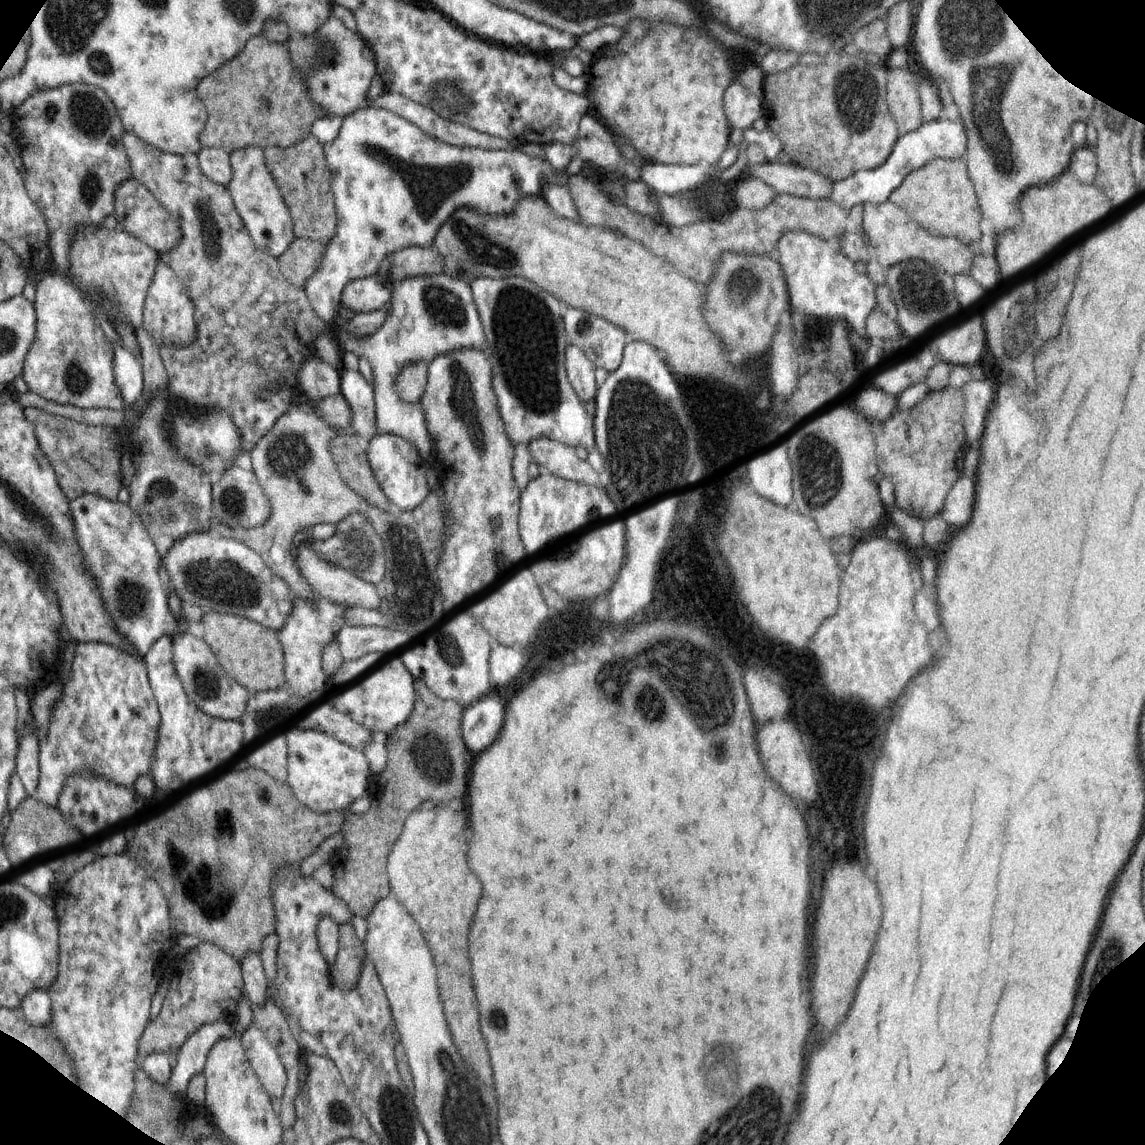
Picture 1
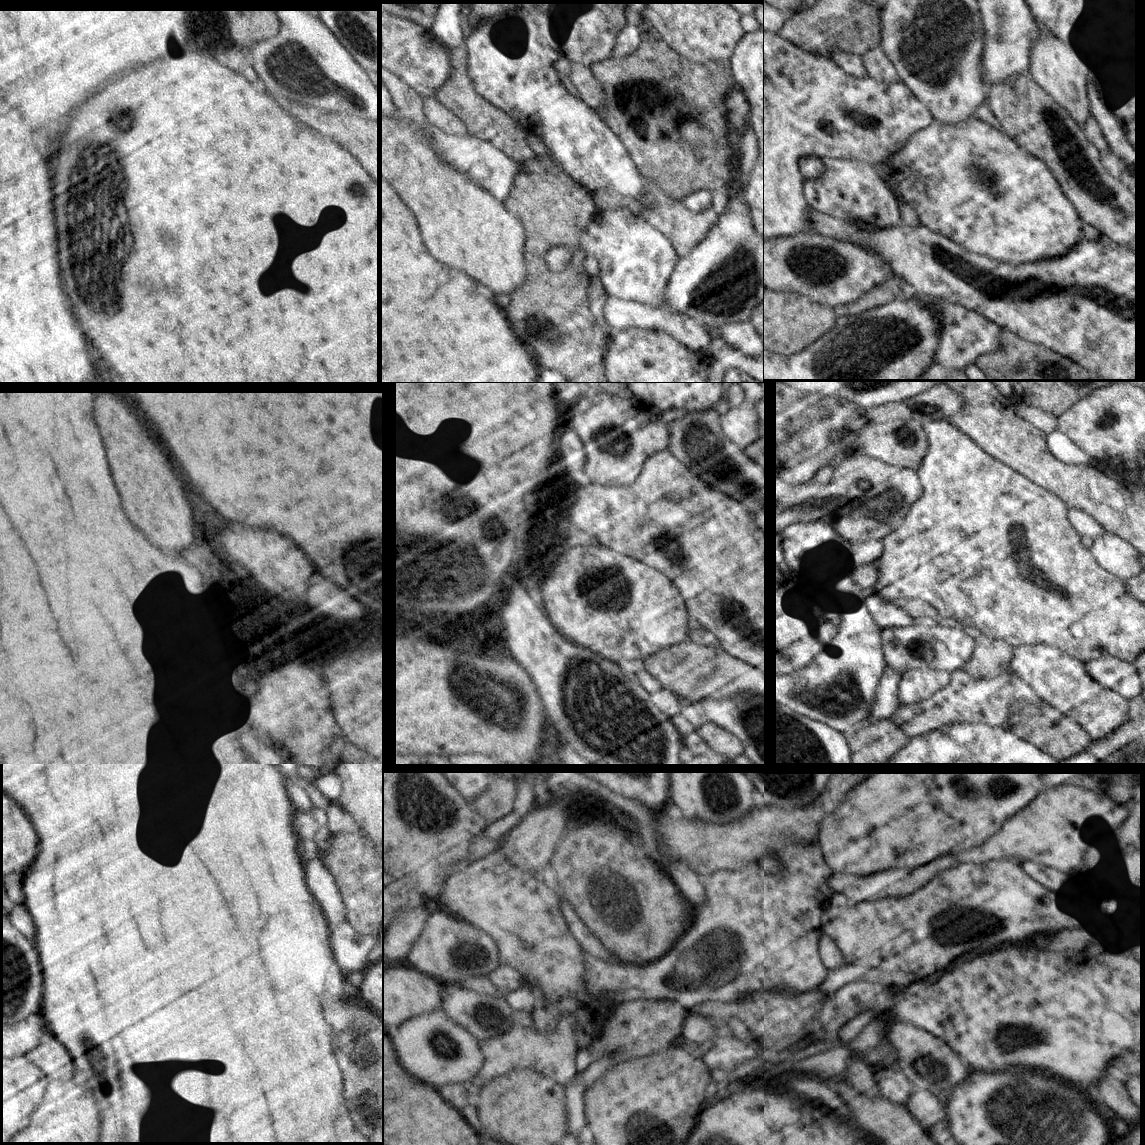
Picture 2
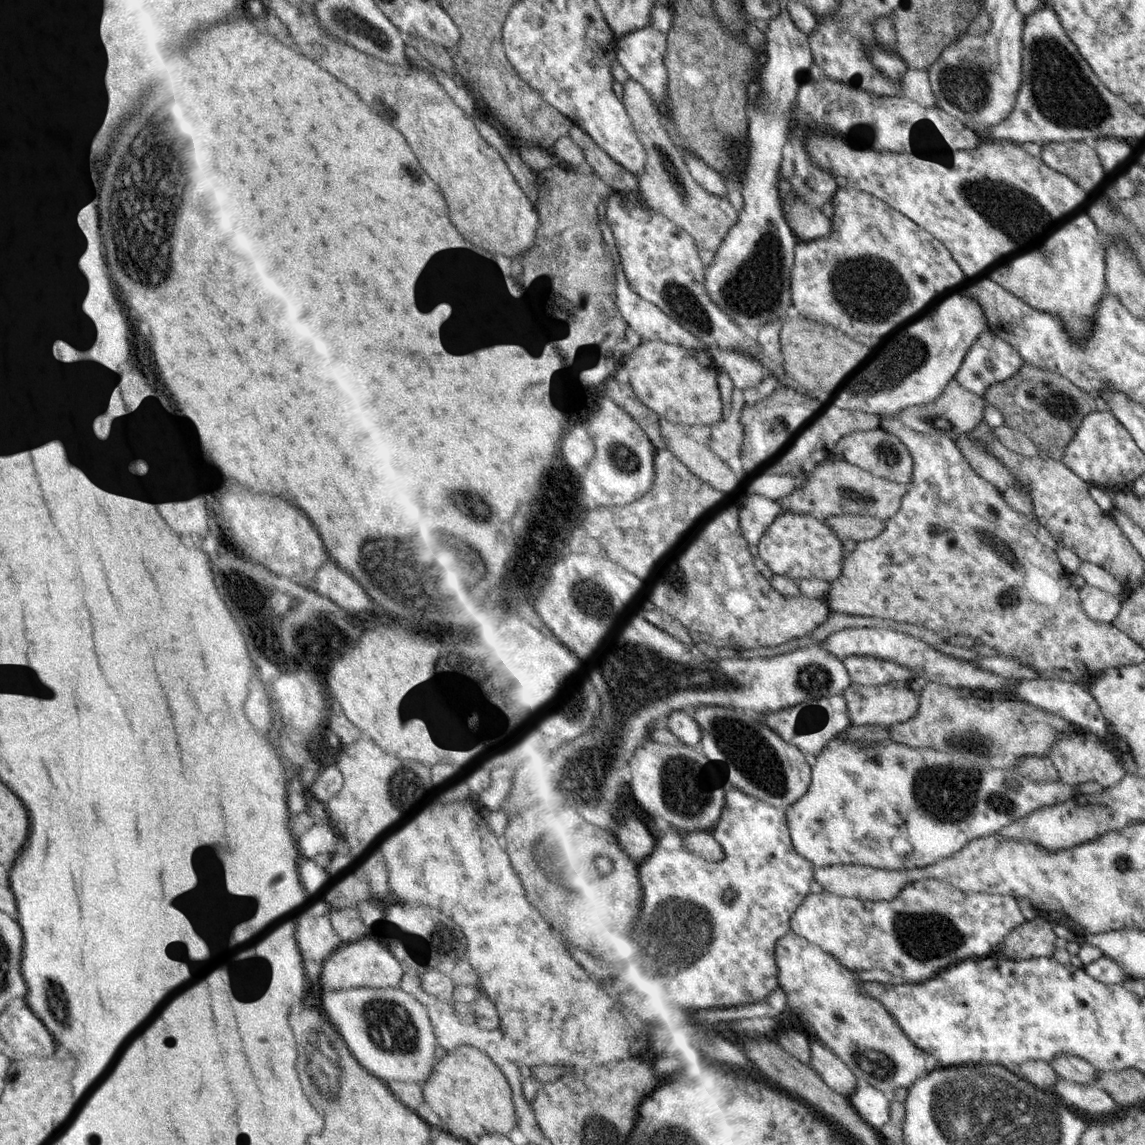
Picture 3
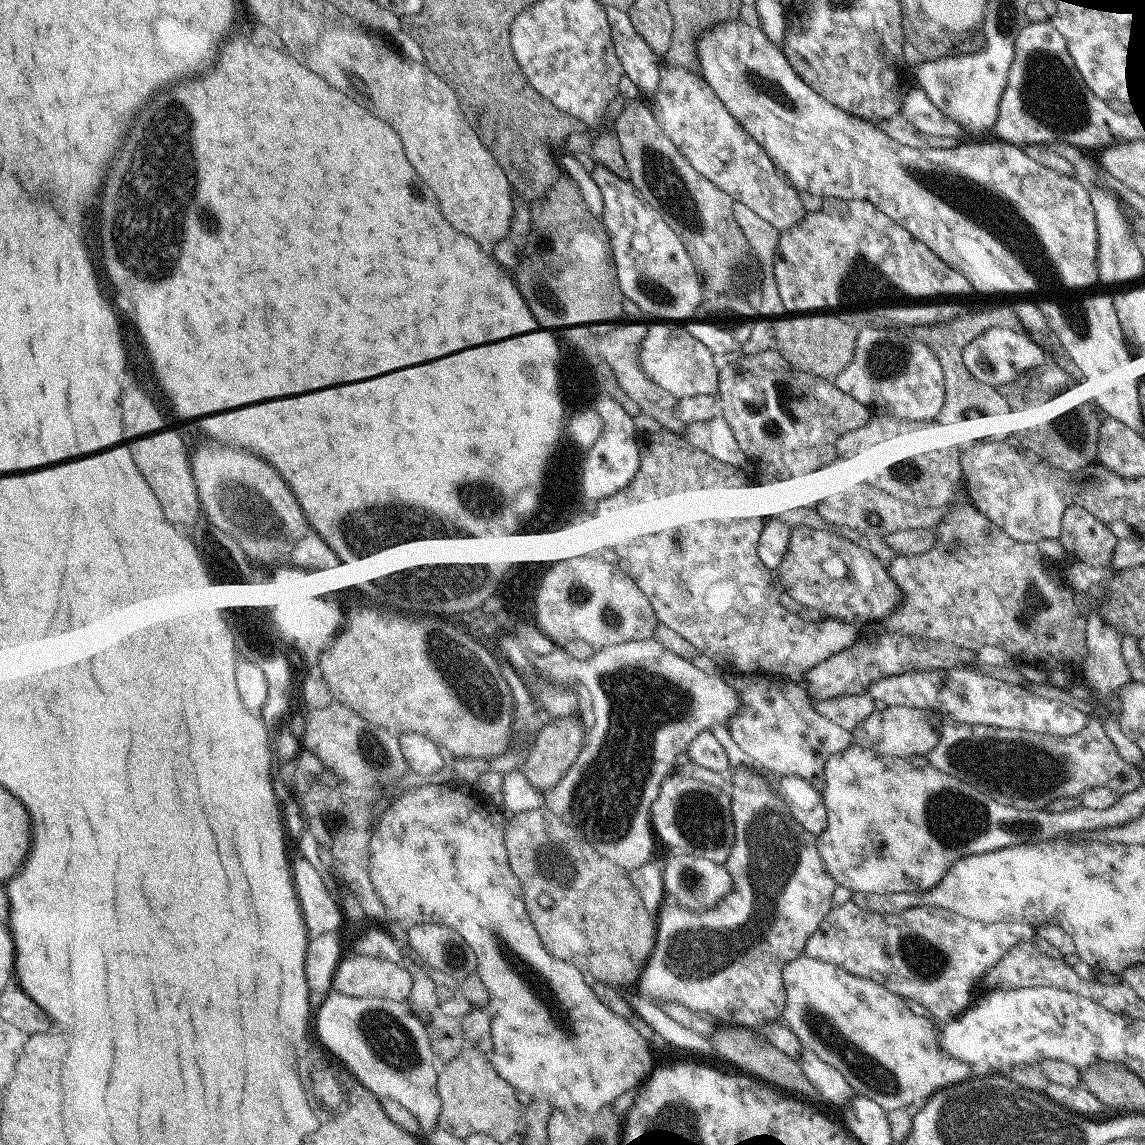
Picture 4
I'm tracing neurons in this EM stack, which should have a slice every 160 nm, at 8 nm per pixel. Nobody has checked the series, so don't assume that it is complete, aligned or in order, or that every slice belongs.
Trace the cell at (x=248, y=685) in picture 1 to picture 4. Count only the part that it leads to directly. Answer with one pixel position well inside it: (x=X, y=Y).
(x=814, y=342)

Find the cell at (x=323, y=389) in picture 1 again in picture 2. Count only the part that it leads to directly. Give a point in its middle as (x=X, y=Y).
(x=838, y=688)

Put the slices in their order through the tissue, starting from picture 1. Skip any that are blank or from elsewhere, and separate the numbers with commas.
1, 2, 3, 4

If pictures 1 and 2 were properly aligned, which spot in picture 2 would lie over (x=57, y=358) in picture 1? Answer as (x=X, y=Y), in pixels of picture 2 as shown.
(x=1128, y=427)

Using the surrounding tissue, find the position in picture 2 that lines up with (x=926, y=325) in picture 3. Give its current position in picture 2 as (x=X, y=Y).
(x=911, y=313)

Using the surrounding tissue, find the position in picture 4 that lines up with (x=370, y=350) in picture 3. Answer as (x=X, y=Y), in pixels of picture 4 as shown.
(x=369, y=350)

